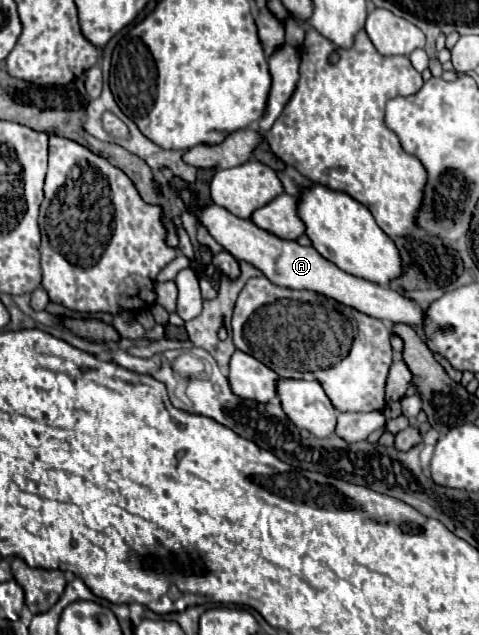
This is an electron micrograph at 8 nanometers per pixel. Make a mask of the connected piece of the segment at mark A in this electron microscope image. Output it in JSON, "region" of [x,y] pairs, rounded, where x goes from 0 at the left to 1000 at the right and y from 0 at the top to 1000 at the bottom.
{"region":[[[378,299],[378,312],[399,328],[399,334],[411,340],[411,346],[441,365],[441,372],[474,397],[482,397],[495,409],[511,409],[511,413],[528,416],[532,422],[541,422],[566,444],[595,450],[595,454],[620,454],[620,457],[633,454],[633,457],[674,463],[674,466],[695,469],[712,479],[724,479],[724,482],[733,482],[733,485],[741,485],[741,488],[749,488],[775,501],[791,501],[808,510],[850,510],[850,513],[871,513],[879,520],[887,517],[891,491],[866,472],[854,472],[816,454],[804,454],[804,450],[791,450],[783,444],[733,435],[733,431],[716,428],[712,422],[704,422],[683,406],[674,406],[653,387],[628,387],[616,378],[578,375],[574,369],[562,369],[562,365],[545,362],[541,356],[532,356],[524,346],[495,343],[453,321],[420,328],[407,318],[403,306],[390,299]]]}

